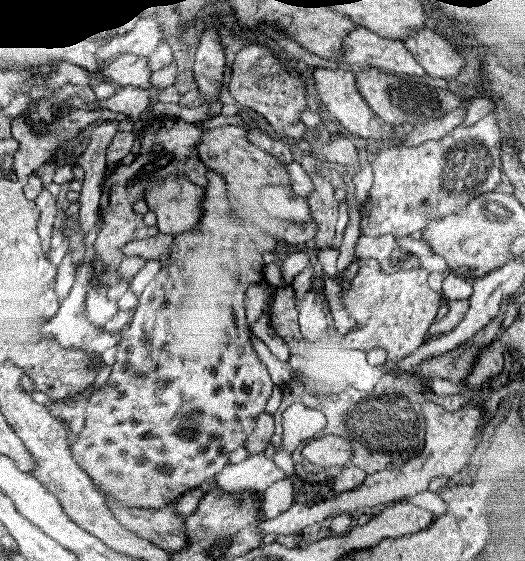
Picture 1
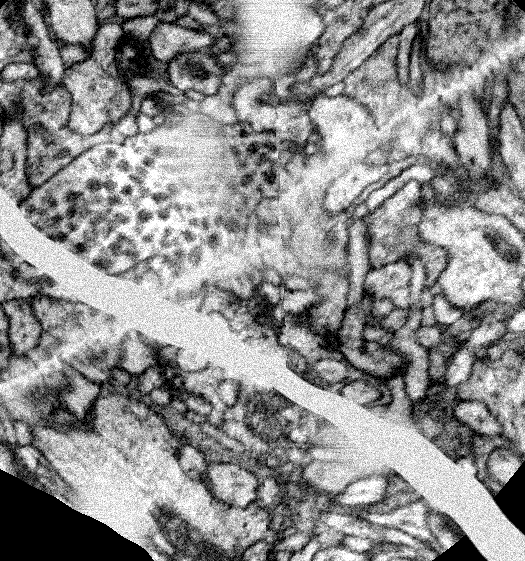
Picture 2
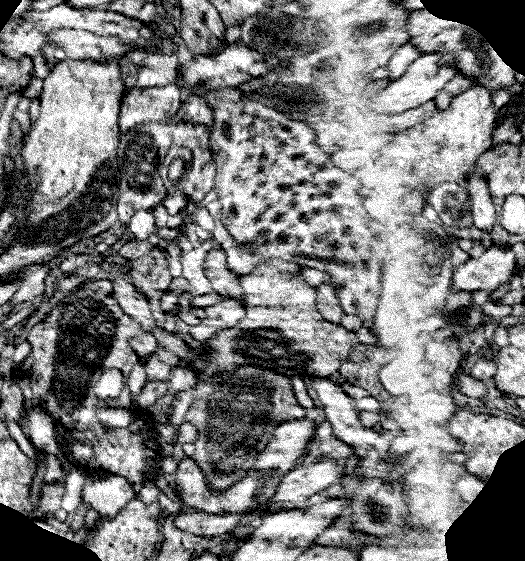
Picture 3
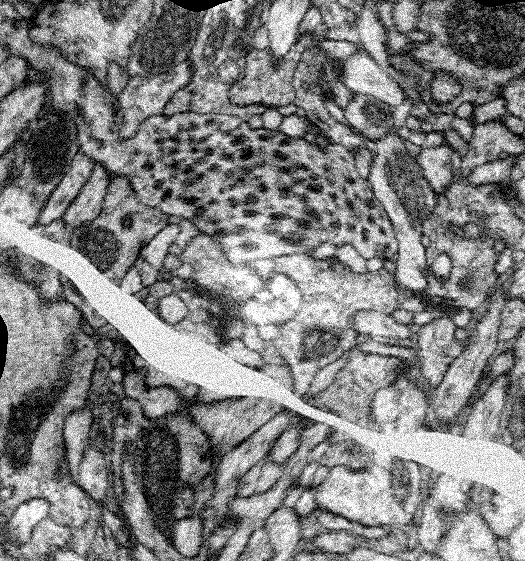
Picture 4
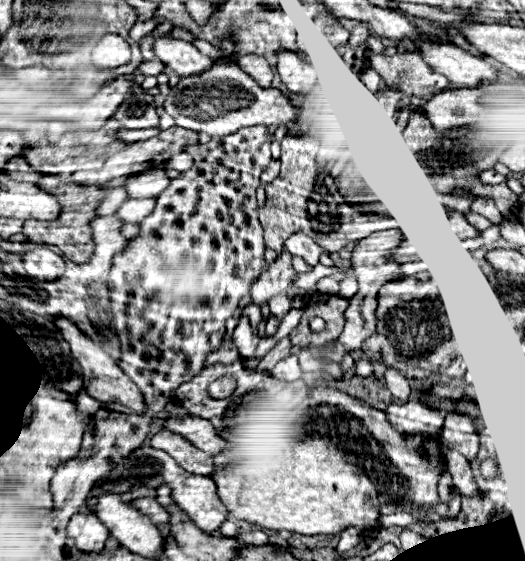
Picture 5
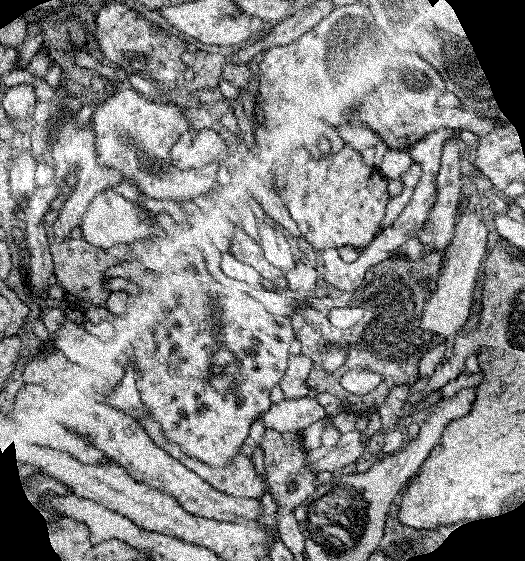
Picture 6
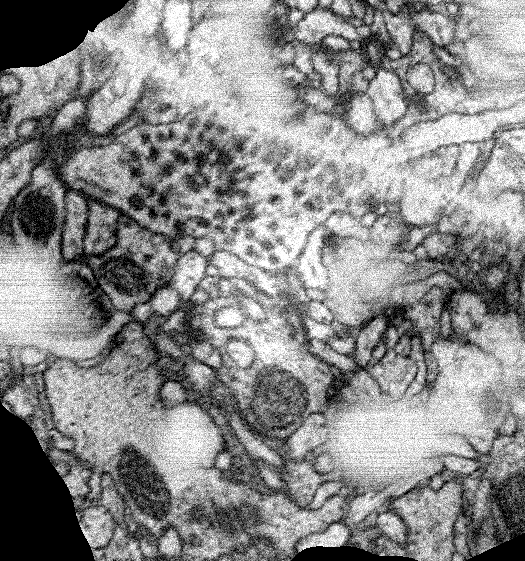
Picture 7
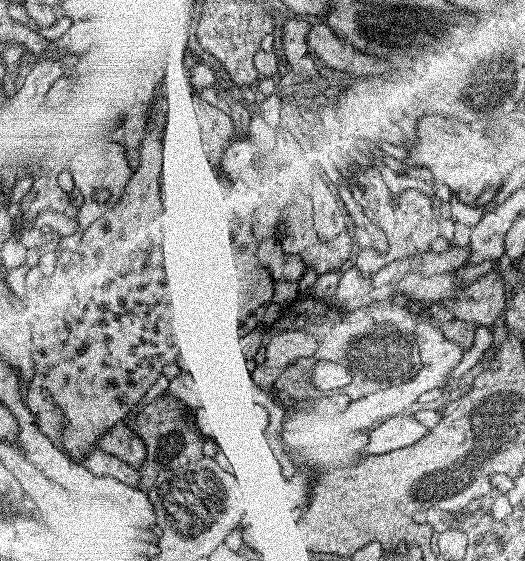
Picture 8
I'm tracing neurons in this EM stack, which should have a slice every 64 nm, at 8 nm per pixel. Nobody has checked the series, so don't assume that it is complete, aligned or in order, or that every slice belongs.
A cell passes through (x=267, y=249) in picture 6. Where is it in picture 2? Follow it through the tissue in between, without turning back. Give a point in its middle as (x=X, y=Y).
(x=345, y=192)

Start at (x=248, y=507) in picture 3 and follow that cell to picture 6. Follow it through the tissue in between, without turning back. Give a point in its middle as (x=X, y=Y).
(x=407, y=111)

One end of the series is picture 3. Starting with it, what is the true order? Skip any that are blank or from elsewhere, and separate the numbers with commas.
3, 5, 4, 2, 7, 8, 1, 6

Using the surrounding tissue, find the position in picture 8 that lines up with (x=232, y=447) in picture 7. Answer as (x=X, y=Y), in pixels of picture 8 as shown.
(x=424, y=407)

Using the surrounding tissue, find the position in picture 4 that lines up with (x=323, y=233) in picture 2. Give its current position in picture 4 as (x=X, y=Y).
(x=319, y=339)

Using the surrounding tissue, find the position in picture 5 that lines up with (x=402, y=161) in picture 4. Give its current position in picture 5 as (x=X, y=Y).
(x=189, y=98)

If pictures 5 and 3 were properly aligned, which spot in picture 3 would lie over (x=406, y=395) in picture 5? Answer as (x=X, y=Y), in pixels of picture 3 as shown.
(x=55, y=285)

